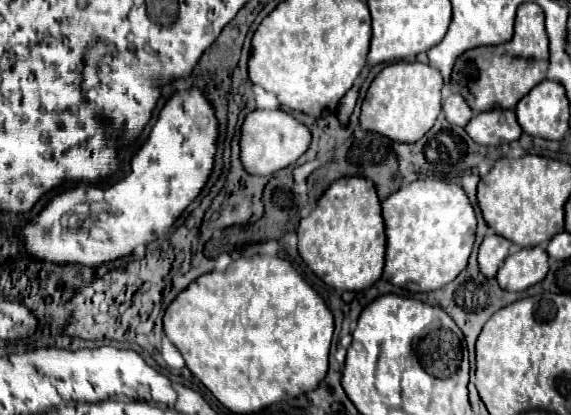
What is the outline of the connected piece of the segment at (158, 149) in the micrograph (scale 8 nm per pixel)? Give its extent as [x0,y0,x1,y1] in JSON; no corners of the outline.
[19,88,217,268]

